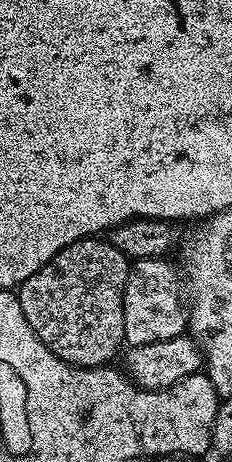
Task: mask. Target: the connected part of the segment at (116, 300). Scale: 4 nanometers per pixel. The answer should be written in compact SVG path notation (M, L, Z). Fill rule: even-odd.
M101 236L84 238L63 248L35 276L16 287L27 324L55 356L70 366L104 366L122 349L123 292L130 259Z

